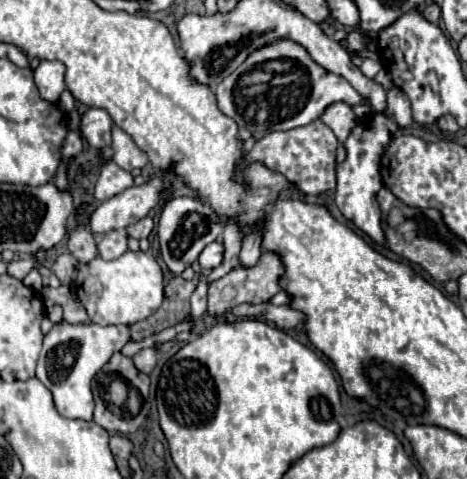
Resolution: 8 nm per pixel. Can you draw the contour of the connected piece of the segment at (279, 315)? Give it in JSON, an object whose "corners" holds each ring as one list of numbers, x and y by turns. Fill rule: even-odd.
{"corners":[[267,305,265,313,263,313,263,319,269,321,269,323,275,323,279,329,293,329,293,327,299,327,305,323,305,313,289,307,289,305]]}

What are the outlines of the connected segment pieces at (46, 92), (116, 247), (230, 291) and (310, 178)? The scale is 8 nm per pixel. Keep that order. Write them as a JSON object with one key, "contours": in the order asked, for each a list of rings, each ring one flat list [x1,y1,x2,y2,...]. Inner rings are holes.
{"contours":[[[41,61,35,69,35,85,43,99,57,103,65,91,65,65,59,61]],[[119,229,109,231,99,239,97,249,103,259,117,259,127,251,127,235]],[[263,251,259,263,255,267,233,267,225,277,209,283,209,315,221,315,227,309,231,309,237,303,265,303,275,293,281,291,281,277,285,275,285,267,281,263,281,257,273,251]],[[315,121,307,127,297,127,291,131,273,131,261,137,251,151,245,153,247,163,261,163,267,169,281,173,299,195,319,195,325,191,335,189,335,151,339,141,332,130,323,123]]]}

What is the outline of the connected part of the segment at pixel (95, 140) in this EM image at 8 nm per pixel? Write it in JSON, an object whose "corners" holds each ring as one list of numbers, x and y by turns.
{"corners":[[89,109,81,117,81,131,93,149,103,149,111,145,111,125,113,121,103,109]]}

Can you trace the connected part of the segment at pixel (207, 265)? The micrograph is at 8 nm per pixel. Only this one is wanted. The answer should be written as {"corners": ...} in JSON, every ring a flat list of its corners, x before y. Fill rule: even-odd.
{"corners":[[219,241,207,245,199,255,199,265,203,269,215,269,221,263,223,263,223,243,219,243]]}

